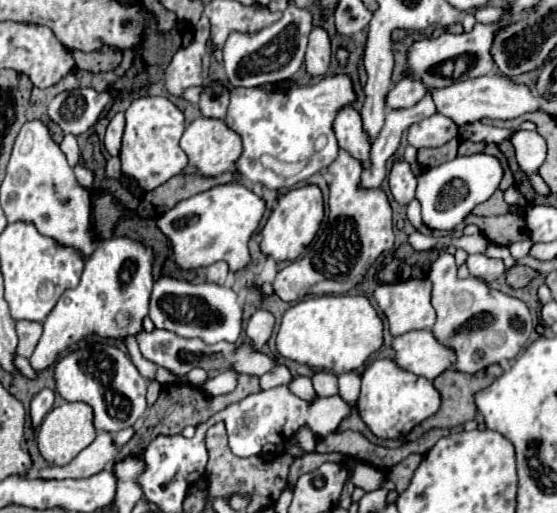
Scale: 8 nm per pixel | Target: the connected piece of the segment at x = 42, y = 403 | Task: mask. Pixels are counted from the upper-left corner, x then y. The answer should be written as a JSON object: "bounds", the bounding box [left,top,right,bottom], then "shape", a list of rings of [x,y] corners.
{"bounds":[31,389,55,427],"shape":[[[43,389],[33,401],[31,401],[31,421],[33,427],[39,427],[39,423],[43,421],[43,417],[47,415],[47,411],[51,411],[55,401],[55,391],[53,389]]]}

